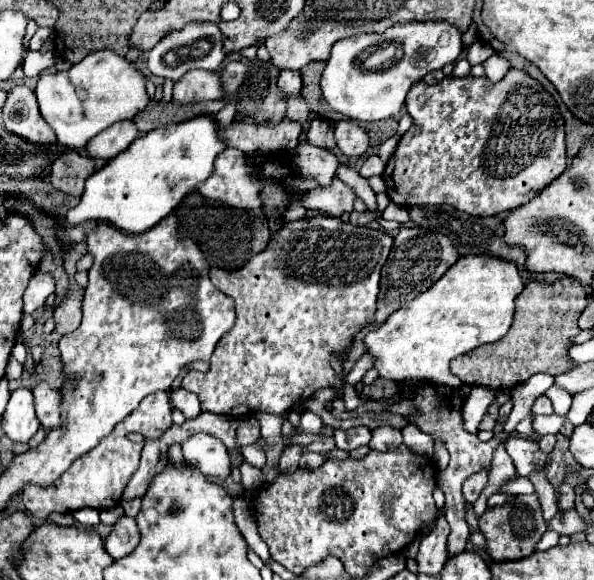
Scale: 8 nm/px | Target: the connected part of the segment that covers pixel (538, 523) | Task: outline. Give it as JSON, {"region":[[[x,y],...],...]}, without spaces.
{"region":[[[512,496],[512,500],[498,508],[488,508],[480,516],[480,532],[486,538],[486,552],[494,562],[504,560],[522,560],[528,554],[534,554],[536,544],[540,542],[542,534],[546,532],[546,522],[542,518],[542,508],[538,496]]]}

